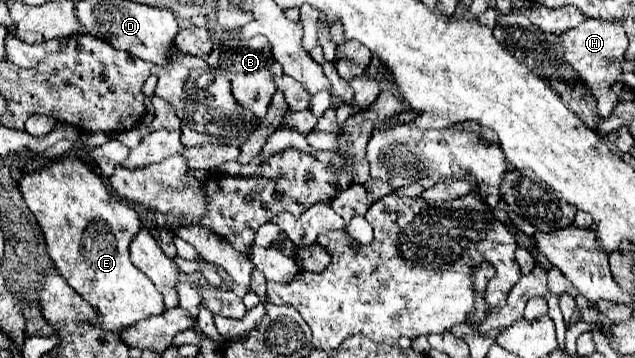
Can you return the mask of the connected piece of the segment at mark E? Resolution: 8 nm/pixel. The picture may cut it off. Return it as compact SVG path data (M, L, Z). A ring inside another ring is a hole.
M63 157L57 163L33 171L19 181L21 195L37 219L49 257L59 275L95 309L101 327L119 331L165 311L163 297L155 285L129 259L129 243L139 231L137 211L115 199L103 179L77 157Z

